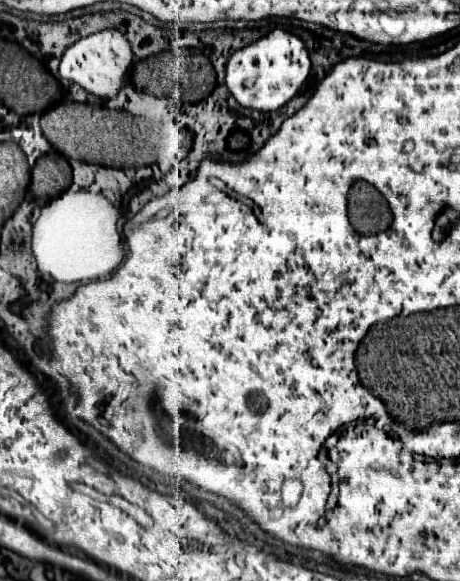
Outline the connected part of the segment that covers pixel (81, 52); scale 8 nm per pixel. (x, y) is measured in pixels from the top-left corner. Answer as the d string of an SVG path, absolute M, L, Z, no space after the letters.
M103 30L97 34L91 34L87 38L81 38L73 46L69 46L61 58L59 74L79 86L83 86L87 92L111 98L115 96L123 86L129 82L129 70L133 66L133 52L125 36L117 30Z

